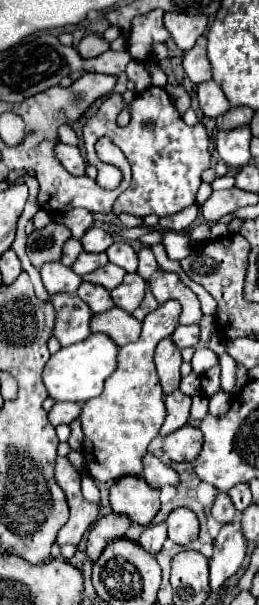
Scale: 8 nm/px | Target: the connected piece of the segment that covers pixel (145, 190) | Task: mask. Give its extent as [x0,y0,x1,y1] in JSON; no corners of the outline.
[83,87,211,217]

